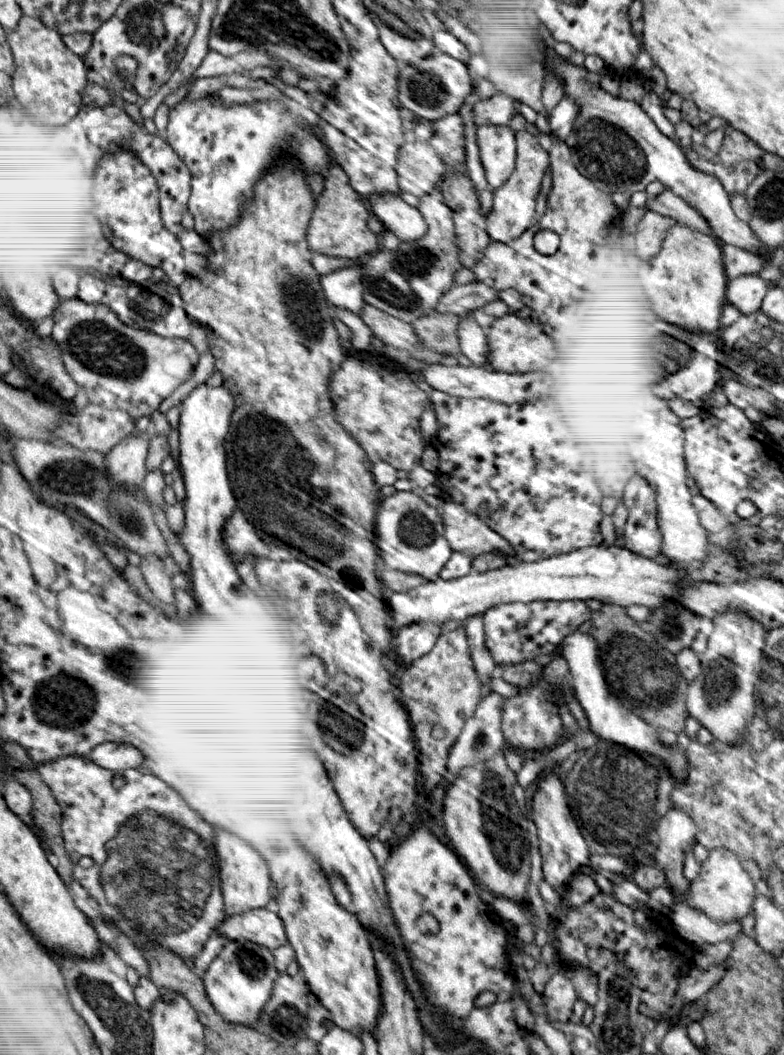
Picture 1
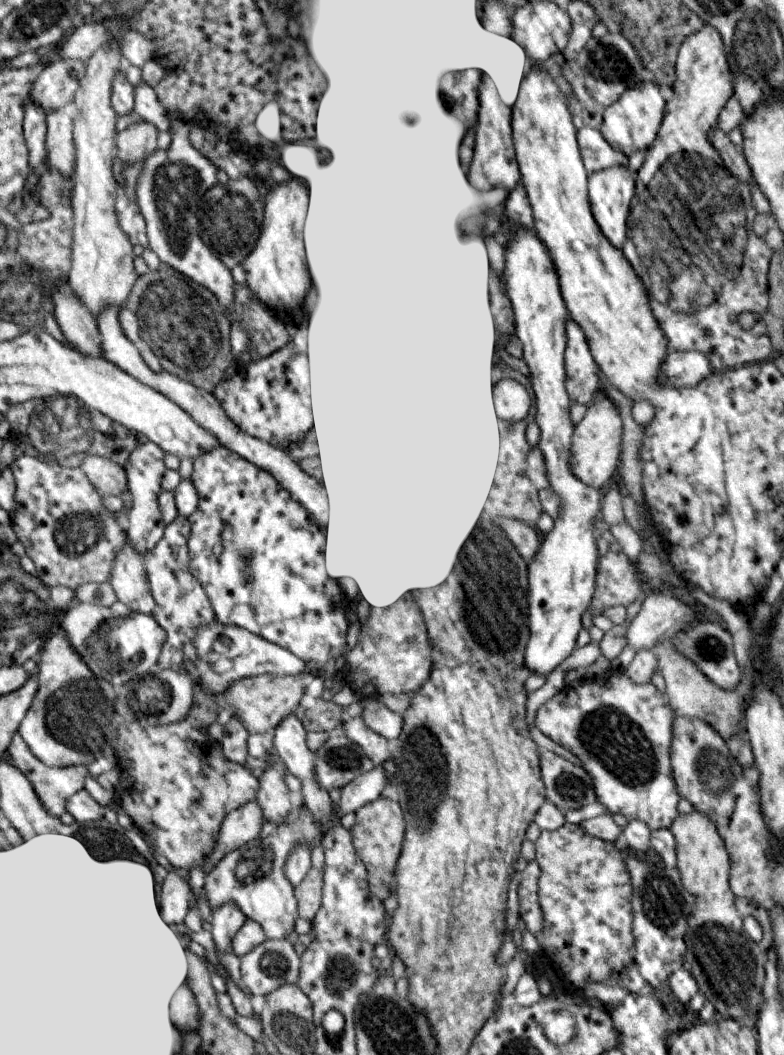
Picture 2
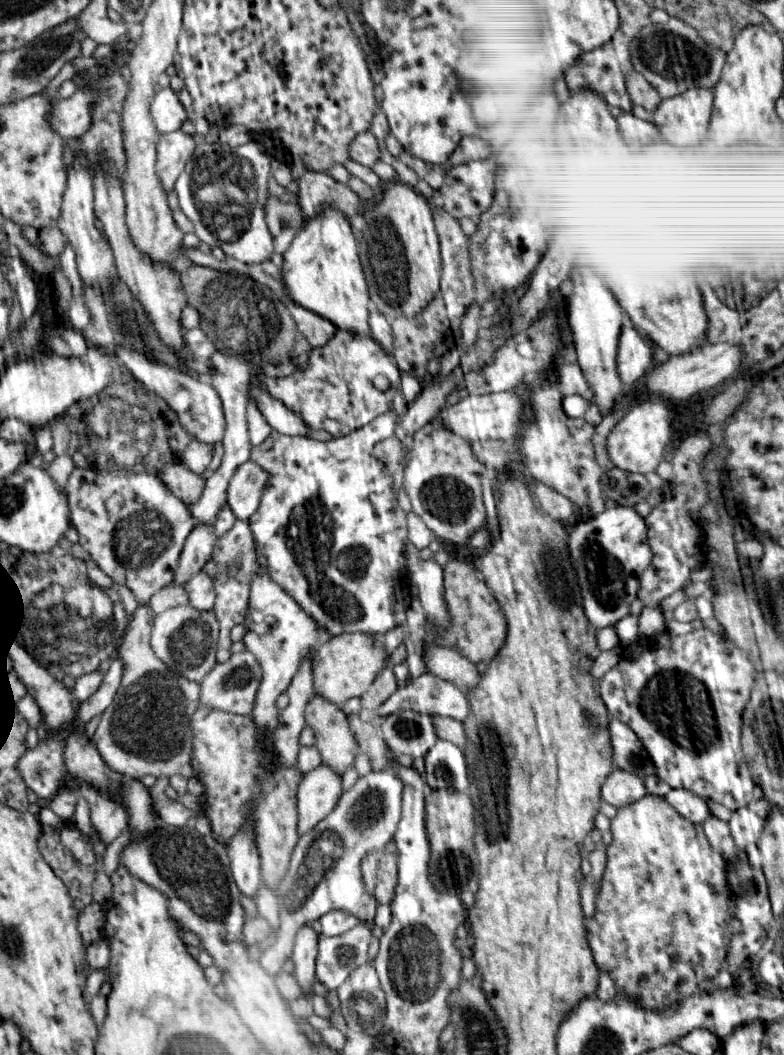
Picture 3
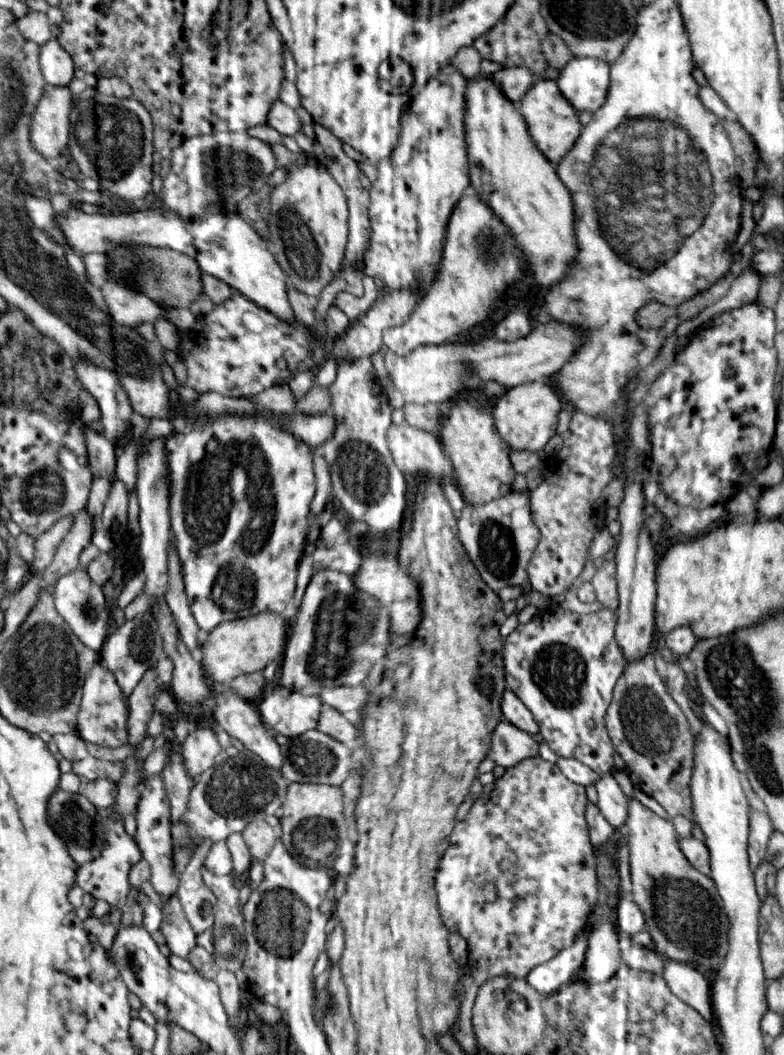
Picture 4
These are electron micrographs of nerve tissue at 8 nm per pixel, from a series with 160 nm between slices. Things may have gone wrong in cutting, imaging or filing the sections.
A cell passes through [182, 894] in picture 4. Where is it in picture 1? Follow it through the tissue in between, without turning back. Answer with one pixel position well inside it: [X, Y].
[433, 88]

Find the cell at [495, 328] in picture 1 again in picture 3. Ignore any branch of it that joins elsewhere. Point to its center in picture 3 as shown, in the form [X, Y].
[346, 666]

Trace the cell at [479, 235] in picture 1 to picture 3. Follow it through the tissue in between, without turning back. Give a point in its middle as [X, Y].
[331, 728]

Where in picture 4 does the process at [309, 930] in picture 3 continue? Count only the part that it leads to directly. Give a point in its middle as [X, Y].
[176, 929]

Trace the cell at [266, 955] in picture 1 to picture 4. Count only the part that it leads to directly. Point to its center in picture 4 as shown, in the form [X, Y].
[584, 84]

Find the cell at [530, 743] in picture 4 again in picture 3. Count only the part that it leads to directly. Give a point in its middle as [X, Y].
[623, 788]

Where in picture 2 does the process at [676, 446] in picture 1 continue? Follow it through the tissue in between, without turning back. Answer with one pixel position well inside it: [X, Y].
[130, 583]

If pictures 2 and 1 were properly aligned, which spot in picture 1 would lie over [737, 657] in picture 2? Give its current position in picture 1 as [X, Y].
[4, 473]

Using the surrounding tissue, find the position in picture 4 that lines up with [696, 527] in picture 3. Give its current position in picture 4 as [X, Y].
[585, 500]

